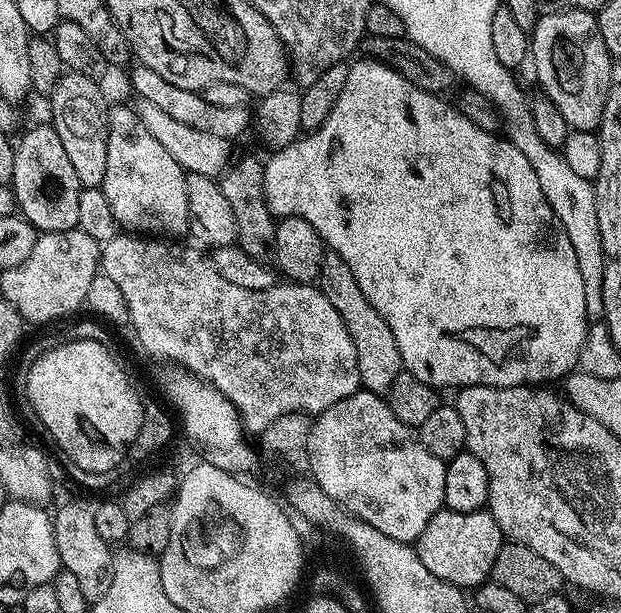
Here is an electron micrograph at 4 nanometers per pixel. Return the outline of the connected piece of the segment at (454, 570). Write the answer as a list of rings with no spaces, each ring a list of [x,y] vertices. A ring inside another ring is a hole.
[[[441,508],[424,531],[420,531],[416,542],[418,558],[436,579],[444,579],[457,585],[463,591],[470,591],[473,585],[489,578],[494,572],[496,555],[500,555],[504,538],[496,519],[488,511],[461,513],[448,508]]]

